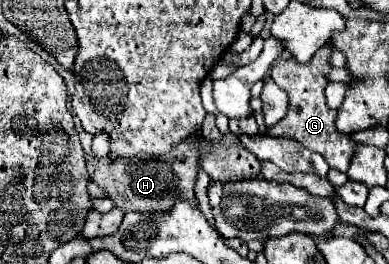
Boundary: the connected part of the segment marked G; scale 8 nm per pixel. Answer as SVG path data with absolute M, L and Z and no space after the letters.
M327 44L319 52L315 52L315 56L307 64L301 64L291 56L291 58L279 60L271 68L271 78L277 82L277 86L281 86L289 94L289 110L287 110L287 116L283 120L279 120L275 126L267 128L265 134L271 138L293 138L293 140L301 142L305 148L319 152L327 160L329 168L347 172L349 162L359 144L353 142L351 134L343 134L337 130L337 126L335 126L337 110L329 108L325 102L325 88L329 84L327 74L333 70L333 66L329 64L331 52L333 52L333 48Z

